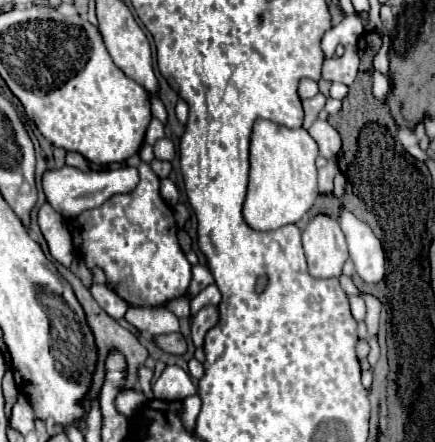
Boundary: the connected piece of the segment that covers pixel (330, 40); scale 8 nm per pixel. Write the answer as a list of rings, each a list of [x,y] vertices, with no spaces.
[[[341,23],[333,29],[329,29],[325,35],[323,35],[323,41],[321,41],[321,47],[323,47],[323,53],[325,57],[333,57],[335,53],[335,47],[341,43]]]

